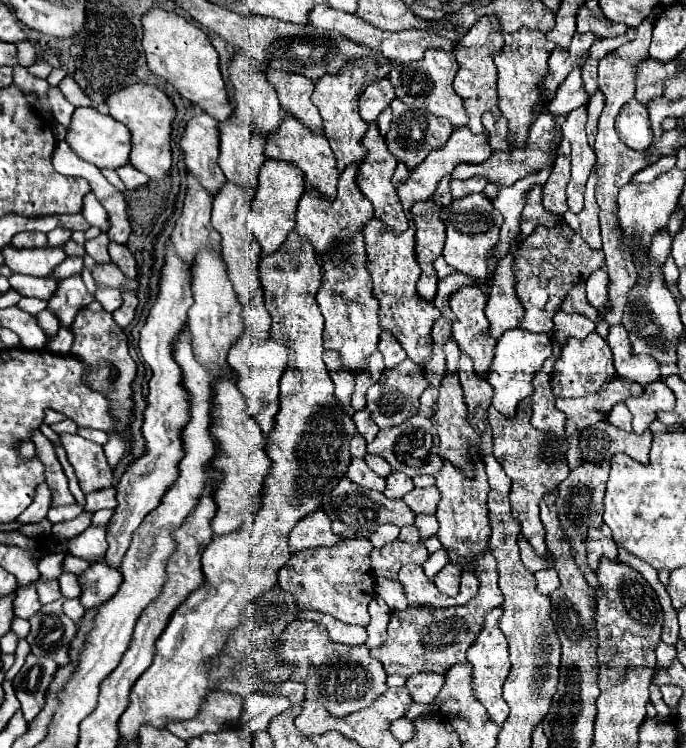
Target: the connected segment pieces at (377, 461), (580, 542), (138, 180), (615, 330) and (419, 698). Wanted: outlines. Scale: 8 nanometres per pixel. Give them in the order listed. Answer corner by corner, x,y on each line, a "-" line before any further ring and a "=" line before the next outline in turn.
366,455
364,457
364,461
368,463
368,467
372,469
372,471
376,471
380,477
388,477
390,475
390,465
386,465
386,459
382,459
382,457
378,457
378,455
=
606,459
602,465
594,465
584,461
582,465
578,465
578,469
572,469
570,475
558,485
558,501
556,501
556,509
560,515
560,525
562,531
566,533
566,541
570,541
570,547
574,549
574,561
578,561
578,565
582,565
582,573
586,577
586,581
590,583
590,587
594,587
594,605
598,603
600,591
598,591
598,577
596,573
588,567
586,561
586,533
590,527
602,527
602,509
604,509
604,489
606,489
606,481
608,481
608,469
610,469
610,461
=
130,163
118,167
116,173
118,173
118,177
124,181
124,185
126,185
128,189
136,189
136,187
148,183
148,177
146,177
144,173
140,173
138,169
134,169
=
622,325
610,327
610,335
606,341
614,355
614,369
620,377
636,381
640,385
660,379
658,361
654,361
654,357
650,355
634,353
628,339
628,331
=
416,673
414,677
408,677
406,689
410,691
410,697
414,703
430,705
438,691
444,685
444,675
438,673

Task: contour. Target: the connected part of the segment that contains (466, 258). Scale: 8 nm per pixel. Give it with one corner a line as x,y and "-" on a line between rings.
472,193
462,199
452,201
450,207
442,209
442,221
446,223
446,245
444,245
444,259
448,265
452,265
456,271
468,275
474,279
480,287
490,287
490,281
494,281
494,273
490,273
488,263
494,251
494,245
498,245
498,225
502,225
502,215
492,207
492,201
484,193

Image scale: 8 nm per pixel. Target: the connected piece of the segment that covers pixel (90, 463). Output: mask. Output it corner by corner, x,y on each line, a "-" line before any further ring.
62,433
60,441
68,453
68,461
72,463
80,489
84,493
94,493
98,489
108,489
114,485
112,467
106,461
102,445
68,433

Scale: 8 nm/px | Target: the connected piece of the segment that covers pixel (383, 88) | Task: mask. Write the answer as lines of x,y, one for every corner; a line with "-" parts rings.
386,77
382,81
368,85
360,95
360,115
364,117
366,123
376,121
378,115
392,103
394,97
396,97
394,87

